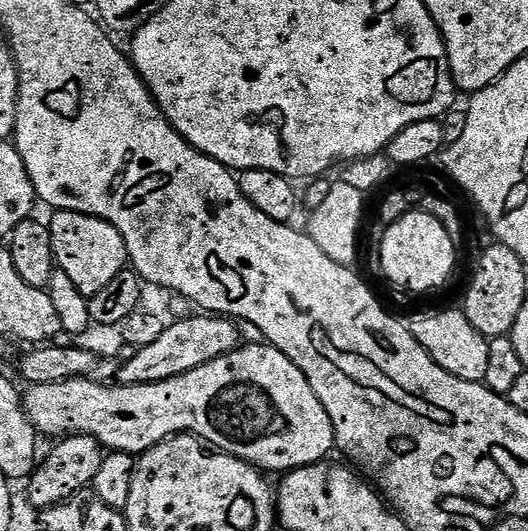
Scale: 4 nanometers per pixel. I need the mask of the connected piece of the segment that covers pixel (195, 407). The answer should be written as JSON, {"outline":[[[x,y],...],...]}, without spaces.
{"outline":[[[241,344],[229,354],[219,356],[217,359],[211,360],[210,363],[203,364],[202,367],[197,367],[193,371],[189,371],[183,375],[177,375],[173,379],[165,379],[162,382],[143,383],[137,386],[123,386],[120,384],[100,386],[99,383],[93,381],[94,379],[92,377],[72,378],[59,384],[29,386],[27,390],[29,395],[26,393],[23,398],[24,410],[37,434],[41,436],[44,436],[44,434],[57,434],[56,436],[90,434],[91,437],[101,443],[106,451],[120,452],[134,456],[144,454],[145,451],[150,450],[152,446],[157,445],[159,442],[164,442],[167,438],[174,437],[178,434],[191,434],[194,438],[199,438],[202,442],[208,444],[214,451],[230,454],[239,460],[249,462],[262,472],[270,472],[269,470],[288,472],[290,470],[297,470],[301,466],[315,466],[324,463],[326,459],[328,459],[325,457],[331,452],[334,453],[335,450],[331,416],[327,416],[327,408],[323,408],[319,396],[315,396],[315,392],[311,388],[307,376],[303,376],[301,369],[298,368],[283,351],[277,350],[274,346],[268,344]]]}

